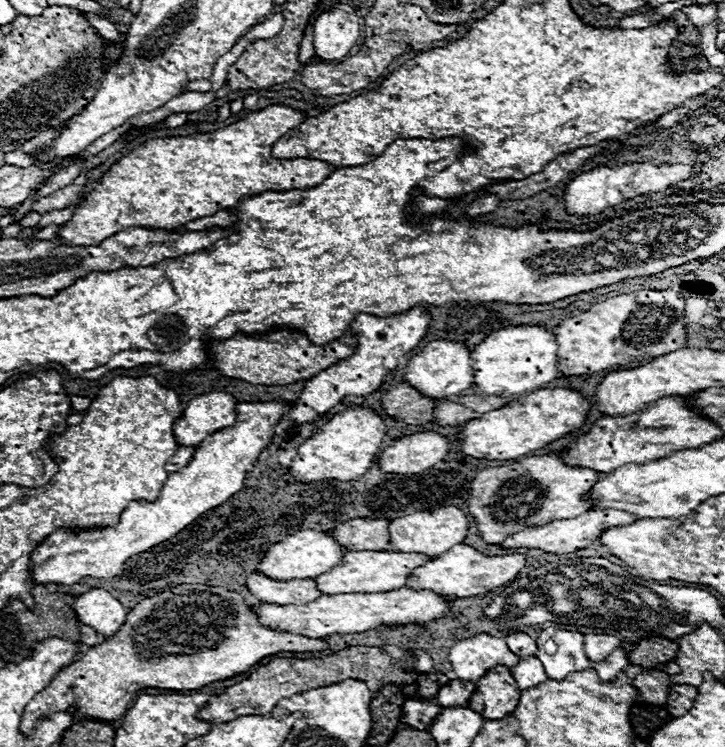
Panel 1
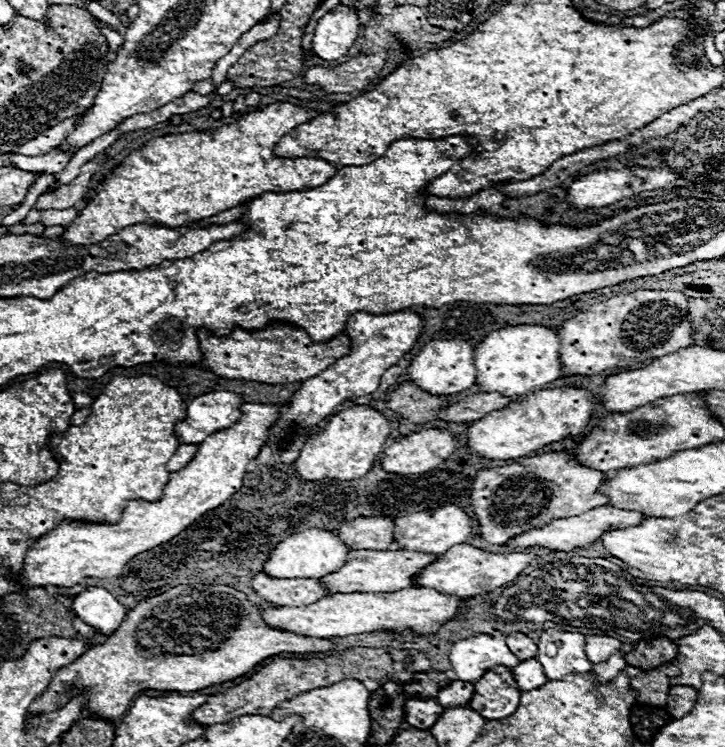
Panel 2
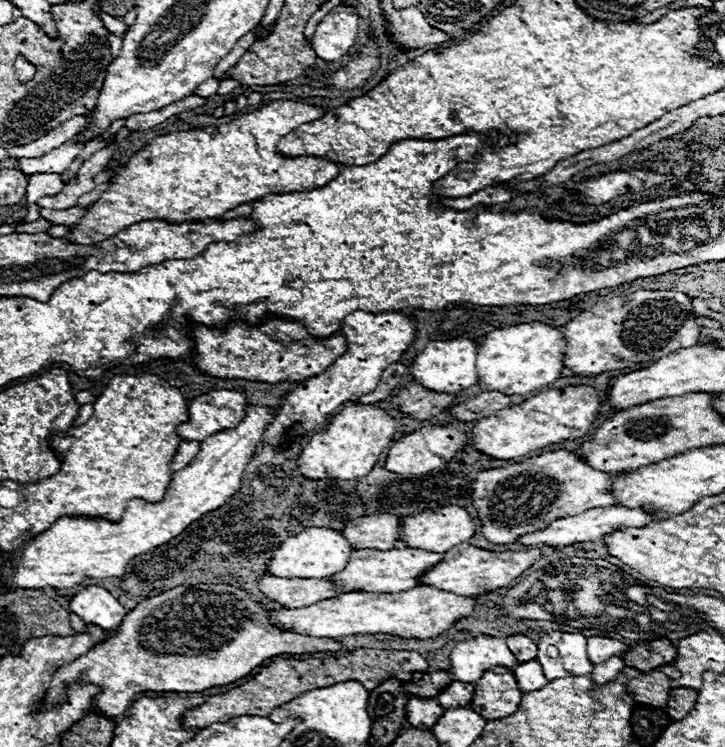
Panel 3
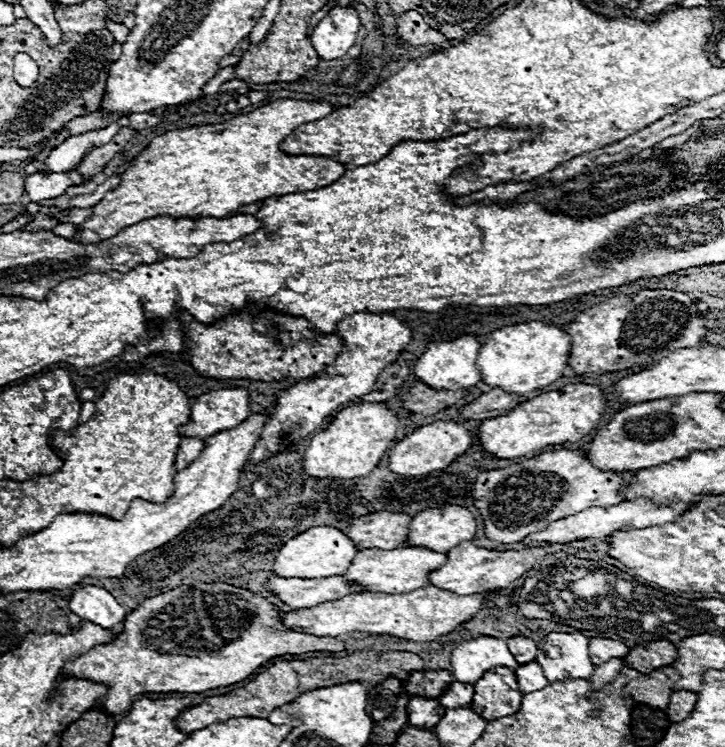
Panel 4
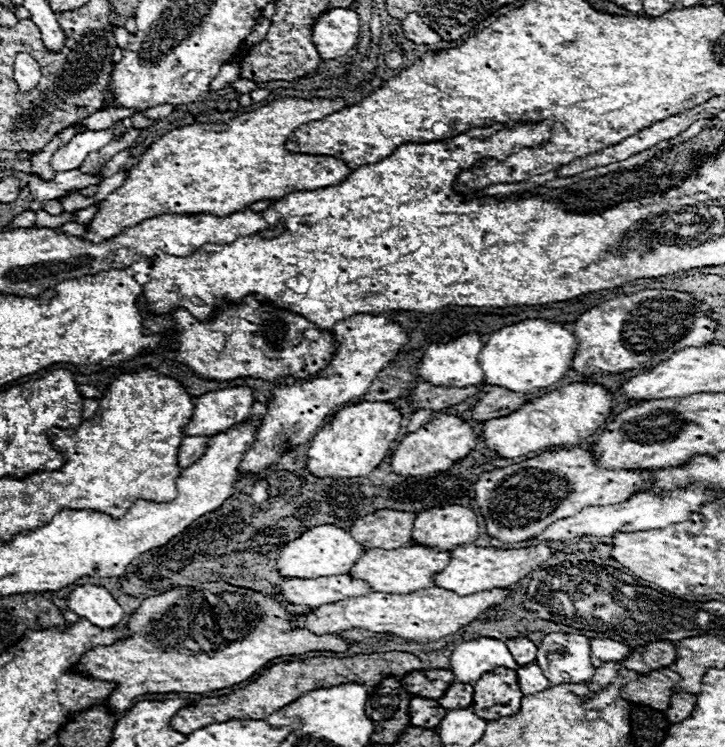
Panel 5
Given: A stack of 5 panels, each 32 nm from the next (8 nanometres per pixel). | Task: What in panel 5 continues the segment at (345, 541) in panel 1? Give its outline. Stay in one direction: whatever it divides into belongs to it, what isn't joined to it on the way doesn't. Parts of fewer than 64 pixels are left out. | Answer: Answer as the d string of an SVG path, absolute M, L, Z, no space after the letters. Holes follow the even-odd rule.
M380 510L354 520L350 526L352 538L364 548L394 550L396 546L408 546L412 536L412 520L416 514Z

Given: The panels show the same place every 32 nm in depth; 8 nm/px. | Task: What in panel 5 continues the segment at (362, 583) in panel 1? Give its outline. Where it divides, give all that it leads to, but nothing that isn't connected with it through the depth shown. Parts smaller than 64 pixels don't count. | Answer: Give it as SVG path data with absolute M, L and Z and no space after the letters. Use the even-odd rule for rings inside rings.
M402 546L394 550L380 550L370 548L366 550L350 568L350 576L360 578L370 584L374 592L386 592L386 594L408 594L416 592L420 588L430 588L432 576L440 572L450 560L450 552L436 552L434 548L416 548L416 546Z

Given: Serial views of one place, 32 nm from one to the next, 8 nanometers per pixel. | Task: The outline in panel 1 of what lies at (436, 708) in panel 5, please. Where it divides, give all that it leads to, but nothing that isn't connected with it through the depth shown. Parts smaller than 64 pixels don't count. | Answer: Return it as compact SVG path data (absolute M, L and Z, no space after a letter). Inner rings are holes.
M406 700L402 706L402 718L400 722L412 728L428 730L428 726L434 722L434 718L440 714L440 706L430 700Z

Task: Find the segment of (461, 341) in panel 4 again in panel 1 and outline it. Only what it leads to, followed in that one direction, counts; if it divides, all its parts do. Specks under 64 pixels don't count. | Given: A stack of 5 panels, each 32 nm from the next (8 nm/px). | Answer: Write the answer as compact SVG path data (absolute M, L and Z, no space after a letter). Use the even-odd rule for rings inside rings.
M434 340L420 354L408 360L404 370L404 382L430 398L458 396L462 390L470 388L474 382L474 370L470 366L470 350L460 342Z

